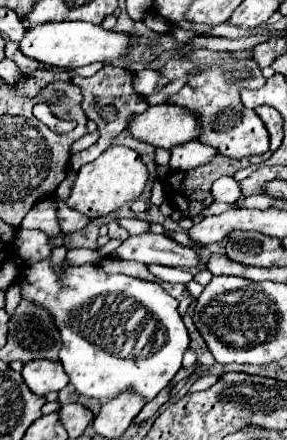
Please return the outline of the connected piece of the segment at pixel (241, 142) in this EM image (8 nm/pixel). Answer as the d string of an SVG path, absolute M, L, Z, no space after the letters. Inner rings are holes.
M191 49L191 51L179 53L179 57L187 57L189 61L193 61L199 67L199 73L193 75L181 91L171 95L167 99L167 103L191 109L197 115L199 125L201 125L199 141L217 149L221 155L231 157L231 159L243 159L249 155L265 153L269 149L269 133L267 133L265 125L261 123L259 115L253 109L243 107L243 103L239 99L239 89L243 89L243 87L259 89L265 85L265 77L263 77L257 61L253 57L237 59L231 53L217 53L217 51L209 51L209 49ZM231 69L249 69L251 77L231 83L225 79L225 71L231 71Z

